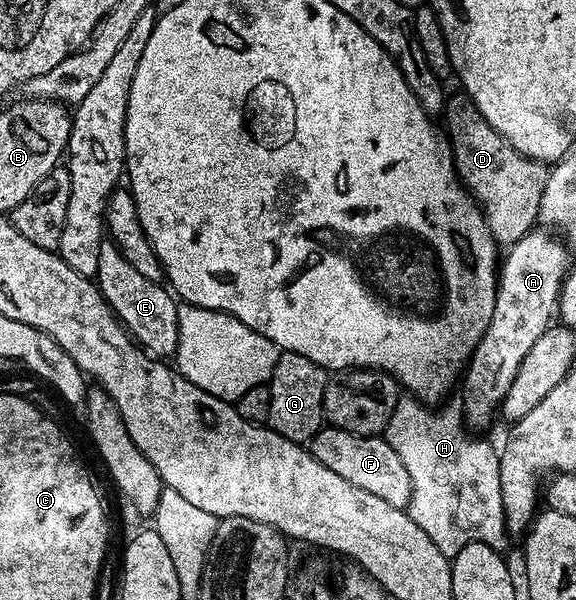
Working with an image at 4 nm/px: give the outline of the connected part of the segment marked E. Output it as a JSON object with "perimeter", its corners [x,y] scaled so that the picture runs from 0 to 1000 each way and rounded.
{"perimeter":[[[181,400],[174,407],[174,433],[167,440],[167,475],[184,505],[219,545],[227,563],[276,598],[295,600],[309,587],[309,513],[304,492],[281,470],[266,470],[243,460],[208,420],[200,403]]]}

